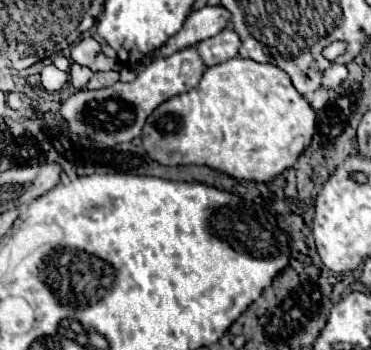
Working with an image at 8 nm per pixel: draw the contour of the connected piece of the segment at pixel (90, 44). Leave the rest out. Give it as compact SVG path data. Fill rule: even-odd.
M85 37L85 39L77 41L75 45L71 45L71 59L79 65L89 67L95 73L121 67L117 59L109 59L107 55L103 55L101 45L93 37Z

